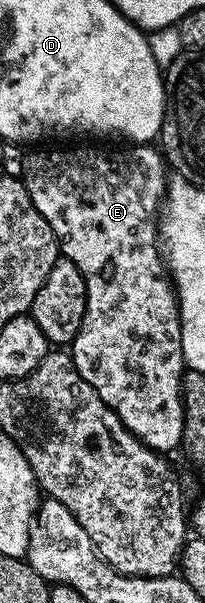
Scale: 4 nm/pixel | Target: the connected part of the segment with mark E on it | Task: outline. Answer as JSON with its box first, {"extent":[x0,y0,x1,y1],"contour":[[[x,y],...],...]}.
{"extent":[20,142,187,454],"contour":[[[89,142],[89,143],[86,143],[86,144],[89,144],[89,145],[87,145],[87,146],[86,146],[86,148],[41,148],[41,147],[38,147],[38,148],[37,148],[37,149],[36,149],[36,150],[33,150],[33,151],[37,151],[37,150],[38,150],[38,152],[33,152],[33,153],[31,153],[31,154],[30,154],[30,156],[28,156],[28,155],[26,155],[26,156],[25,156],[25,157],[24,157],[24,168],[23,168],[23,170],[22,170],[22,174],[21,174],[21,177],[20,177],[20,179],[22,179],[22,180],[24,180],[24,182],[25,182],[25,185],[26,185],[26,186],[27,186],[27,194],[31,194],[31,202],[35,202],[35,210],[39,210],[39,214],[43,214],[43,218],[47,218],[47,222],[48,222],[48,223],[49,223],[49,225],[50,225],[50,226],[51,226],[51,230],[52,230],[52,231],[53,231],[53,237],[54,237],[54,238],[56,238],[56,239],[57,239],[57,246],[58,246],[58,249],[59,249],[59,252],[60,252],[60,255],[61,255],[61,256],[62,256],[62,257],[64,257],[64,259],[67,259],[67,260],[70,260],[70,261],[71,261],[71,262],[75,262],[75,266],[79,266],[79,270],[80,270],[80,271],[81,271],[81,273],[82,273],[82,274],[83,274],[83,282],[84,282],[84,283],[85,283],[85,285],[86,285],[86,286],[87,286],[87,310],[86,310],[86,311],[85,311],[85,313],[84,313],[84,314],[83,314],[83,322],[82,322],[82,323],[81,323],[81,325],[80,325],[80,326],[79,326],[79,334],[78,334],[78,335],[77,335],[77,337],[75,337],[75,339],[74,339],[74,340],[73,340],[73,342],[72,342],[72,345],[71,345],[71,355],[72,355],[72,358],[73,358],[73,361],[74,361],[74,362],[75,362],[75,366],[76,366],[76,367],[77,367],[77,369],[78,369],[78,370],[79,370],[79,374],[80,374],[80,375],[81,375],[81,376],[82,376],[82,378],[83,378],[83,379],[85,379],[85,381],[87,381],[87,382],[88,382],[88,383],[89,383],[89,384],[90,384],[90,385],[91,385],[91,386],[92,386],[92,388],[93,388],[93,389],[94,389],[94,390],[95,390],[95,391],[96,391],[96,392],[97,392],[97,393],[98,393],[98,394],[99,394],[99,398],[103,398],[103,402],[104,402],[104,403],[105,403],[105,405],[107,405],[107,407],[109,407],[109,408],[110,408],[110,410],[112,410],[112,412],[114,412],[114,413],[115,413],[115,415],[116,415],[116,416],[117,416],[117,417],[119,417],[119,418],[120,418],[120,419],[121,419],[121,421],[122,421],[122,422],[123,422],[123,426],[124,426],[124,427],[125,427],[125,428],[126,428],[126,430],[128,430],[128,431],[129,431],[129,432],[130,432],[130,434],[132,434],[132,436],[135,436],[135,437],[137,437],[137,439],[138,439],[138,440],[140,440],[140,441],[141,441],[141,443],[142,443],[142,444],[145,444],[145,445],[146,445],[146,446],[147,446],[147,447],[149,447],[149,448],[150,448],[150,449],[151,449],[151,451],[153,451],[153,452],[159,452],[159,453],[162,453],[162,454],[170,454],[170,453],[169,453],[169,452],[173,452],[173,451],[175,451],[175,450],[176,450],[176,448],[178,448],[178,449],[180,449],[180,448],[181,448],[181,447],[182,447],[182,444],[183,444],[183,426],[184,426],[184,425],[185,425],[185,407],[184,407],[184,406],[183,406],[183,402],[182,402],[182,401],[181,401],[181,377],[182,377],[182,376],[184,376],[184,375],[185,375],[185,373],[186,373],[186,371],[187,371],[187,369],[186,369],[186,367],[185,367],[185,359],[184,359],[184,358],[183,358],[183,350],[182,350],[182,349],[181,349],[181,315],[180,315],[180,314],[179,314],[179,306],[178,306],[178,305],[177,305],[177,293],[176,293],[176,291],[175,291],[175,289],[174,289],[174,287],[173,287],[173,285],[172,285],[172,283],[171,283],[171,277],[170,277],[170,275],[169,275],[169,273],[168,273],[168,271],[167,271],[167,269],[166,269],[166,267],[165,267],[165,261],[164,261],[164,259],[163,259],[163,252],[162,252],[162,249],[161,249],[161,248],[160,248],[160,247],[159,247],[159,213],[160,213],[160,211],[161,211],[161,209],[162,209],[162,207],[163,207],[163,201],[164,201],[164,198],[165,198],[165,190],[166,190],[166,187],[167,187],[167,161],[166,161],[166,159],[165,159],[165,157],[164,157],[164,155],[162,155],[162,153],[161,153],[161,152],[160,152],[160,151],[158,151],[158,149],[157,149],[157,148],[156,148],[156,147],[154,147],[154,145],[153,145],[153,144],[152,144],[152,143],[148,143],[148,144],[134,144],[134,143],[132,143],[132,142],[129,142],[129,143],[126,143],[126,144],[125,144],[125,145],[124,145],[124,146],[125,146],[125,147],[126,147],[126,148],[96,148],[96,146],[95,146],[95,145],[93,145],[93,144],[96,144],[96,143],[93,143],[93,142]]]}

